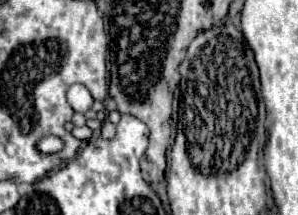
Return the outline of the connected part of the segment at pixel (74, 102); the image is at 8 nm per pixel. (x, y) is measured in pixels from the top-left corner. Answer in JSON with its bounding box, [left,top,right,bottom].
[67,91,93,113]

